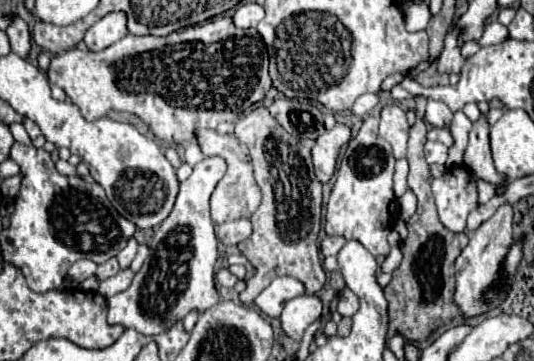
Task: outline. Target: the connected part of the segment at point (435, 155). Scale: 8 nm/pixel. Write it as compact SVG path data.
M428 141L424 145L424 157L426 161L432 165L432 163L438 163L438 165L444 165L446 163L446 157L448 157L448 147L442 145L442 143L436 143L436 141Z

